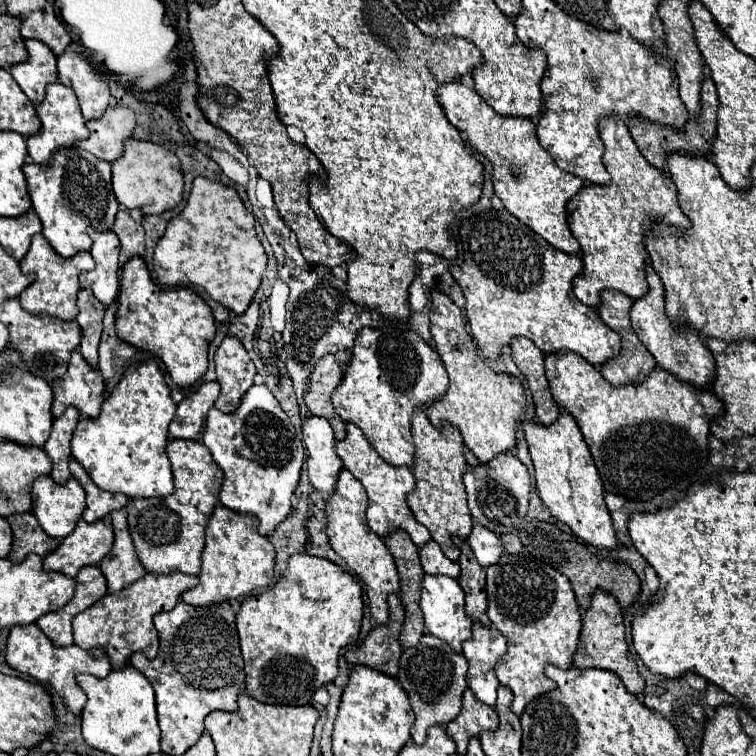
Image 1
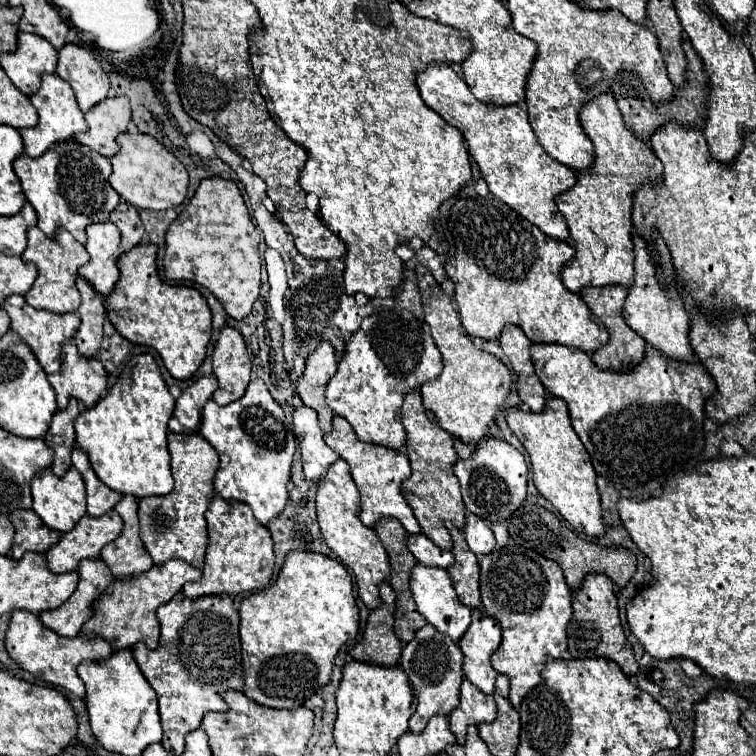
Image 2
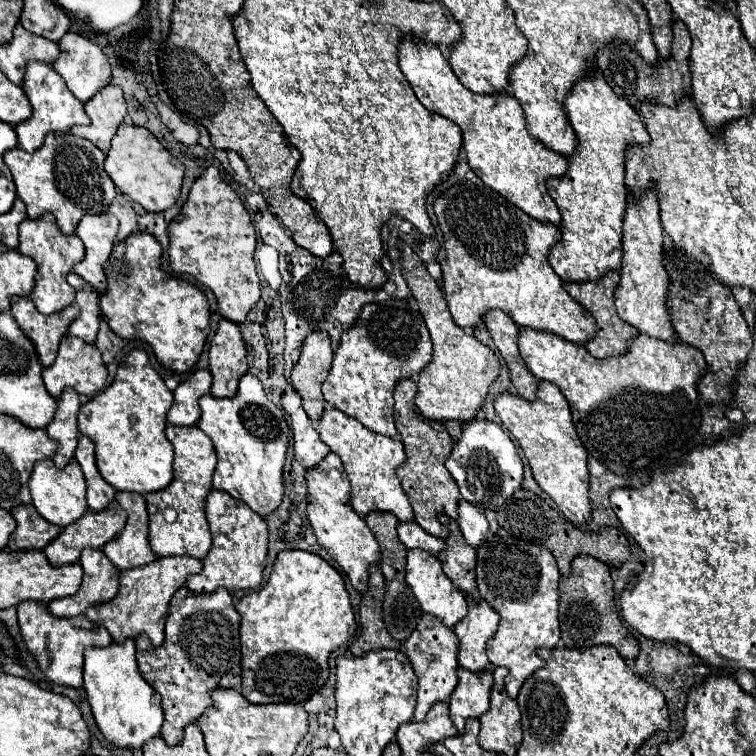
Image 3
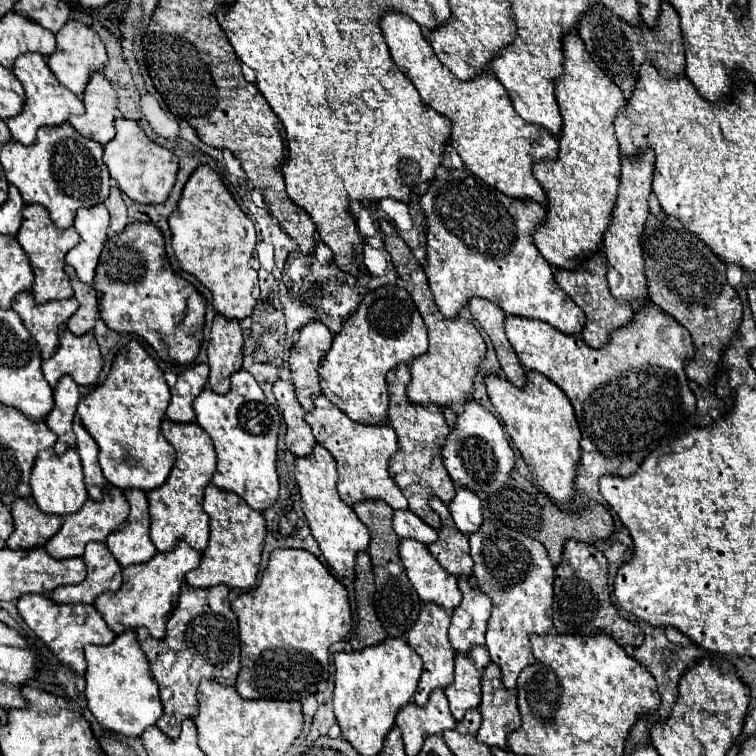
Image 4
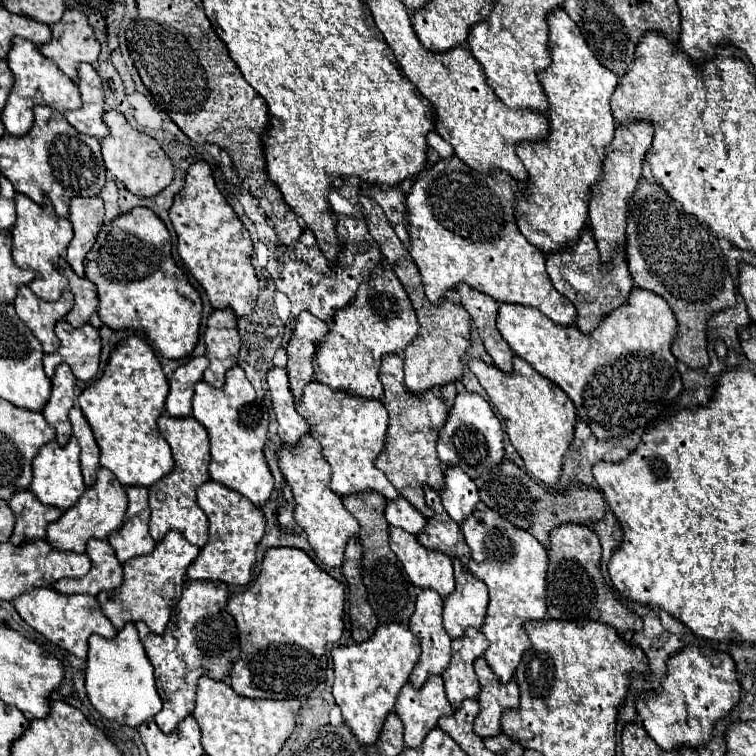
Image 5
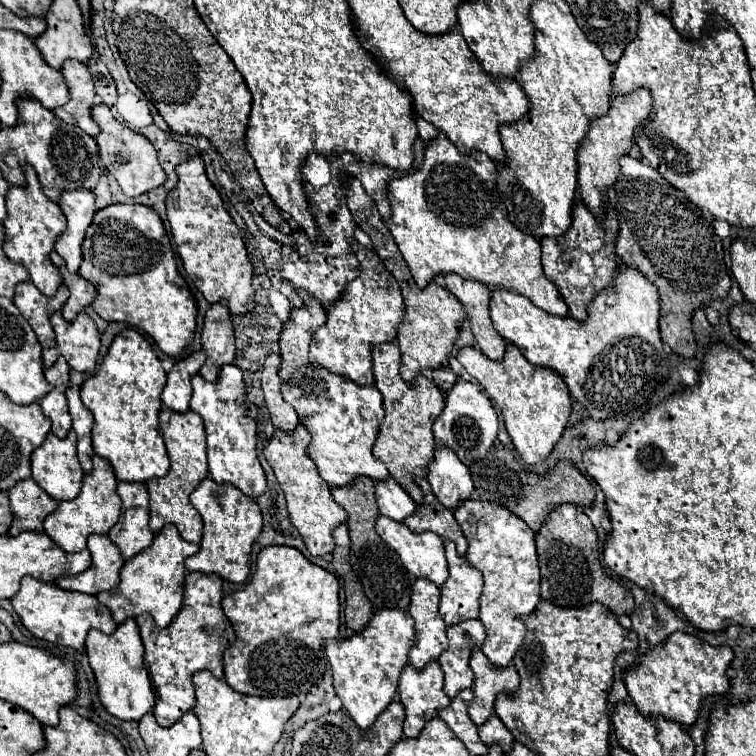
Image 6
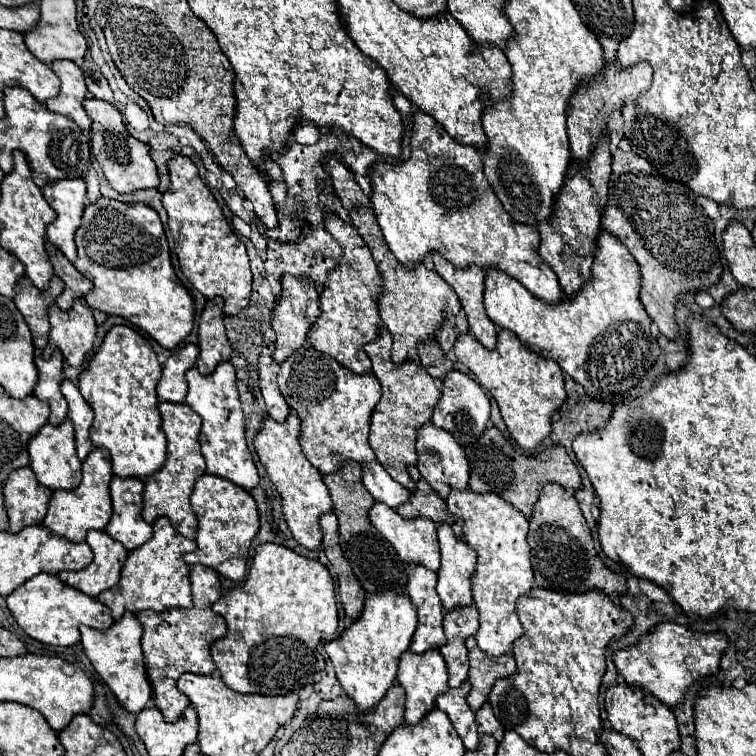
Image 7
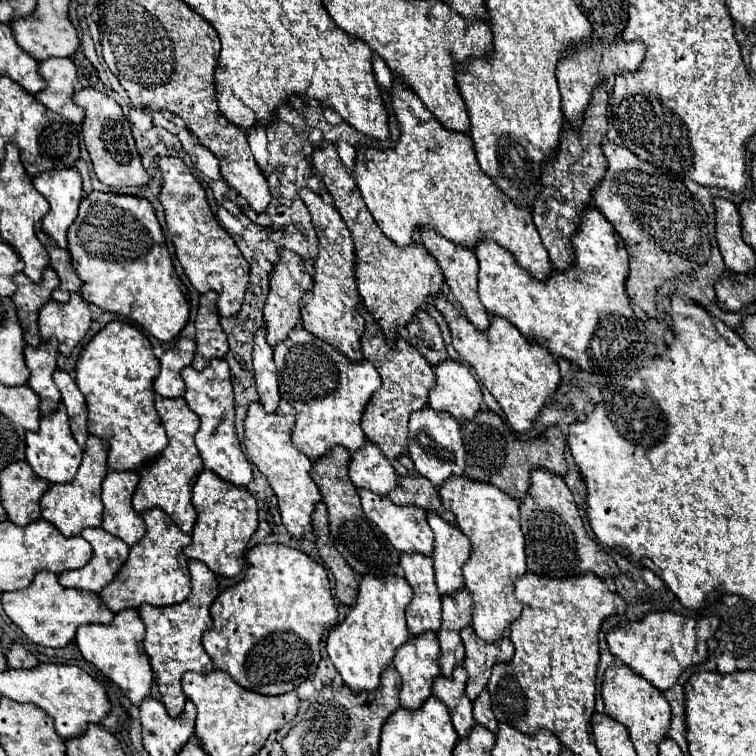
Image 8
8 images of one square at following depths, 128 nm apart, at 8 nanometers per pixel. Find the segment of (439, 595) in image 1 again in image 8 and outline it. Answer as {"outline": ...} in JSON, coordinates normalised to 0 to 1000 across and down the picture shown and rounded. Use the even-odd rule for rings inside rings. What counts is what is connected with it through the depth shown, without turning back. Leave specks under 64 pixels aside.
{"outline":[[[474,646],[474,656],[481,672],[481,680],[508,704],[508,709],[516,714],[516,720],[529,730],[556,730],[569,735],[574,728],[574,706],[569,704],[569,696],[563,693],[563,675],[553,669],[524,669],[513,656],[487,651],[484,646]]]}

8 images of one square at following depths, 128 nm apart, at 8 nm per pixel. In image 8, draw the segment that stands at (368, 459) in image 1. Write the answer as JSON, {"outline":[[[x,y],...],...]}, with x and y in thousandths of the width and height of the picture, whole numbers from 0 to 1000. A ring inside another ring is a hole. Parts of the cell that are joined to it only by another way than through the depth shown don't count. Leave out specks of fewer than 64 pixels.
{"outline":[[[392,431],[378,450],[362,458],[362,479],[368,484],[368,511],[370,511],[370,524],[378,526],[392,542],[392,561],[386,566],[386,585],[389,590],[402,598],[413,611],[429,603],[439,590],[455,590],[463,598],[471,598],[479,593],[479,585],[484,585],[484,577],[476,566],[476,553],[479,545],[489,529],[489,524],[503,513],[503,495],[487,476],[476,479],[463,479],[452,466],[431,455],[429,450],[413,444],[405,439],[405,434]]]}

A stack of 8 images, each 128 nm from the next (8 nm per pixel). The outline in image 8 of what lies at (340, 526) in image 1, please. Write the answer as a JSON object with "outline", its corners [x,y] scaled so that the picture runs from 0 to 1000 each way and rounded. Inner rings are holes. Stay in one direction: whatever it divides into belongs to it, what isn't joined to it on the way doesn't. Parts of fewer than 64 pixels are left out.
{"outline":[[[370,526],[368,542],[360,548],[354,548],[344,532],[331,532],[325,553],[323,553],[323,590],[325,590],[328,608],[357,638],[357,643],[368,659],[368,672],[370,672],[378,701],[389,712],[402,712],[413,704],[410,680],[415,675],[415,667],[423,664],[426,659],[423,659],[421,643],[410,632],[413,611],[407,608],[407,603],[402,603],[397,595],[392,595],[384,582],[389,556],[392,556],[389,537],[384,537],[376,526]]]}

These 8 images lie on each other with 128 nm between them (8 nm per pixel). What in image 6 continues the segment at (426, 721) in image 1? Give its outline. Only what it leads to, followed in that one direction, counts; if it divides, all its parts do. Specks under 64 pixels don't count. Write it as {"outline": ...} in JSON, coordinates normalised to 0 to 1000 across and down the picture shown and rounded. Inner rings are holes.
{"outline":[[[550,765],[545,772],[545,796],[540,807],[550,823],[550,847],[542,857],[542,878],[553,886],[579,873],[593,857],[590,825],[579,810],[579,783],[582,778],[566,765]]]}

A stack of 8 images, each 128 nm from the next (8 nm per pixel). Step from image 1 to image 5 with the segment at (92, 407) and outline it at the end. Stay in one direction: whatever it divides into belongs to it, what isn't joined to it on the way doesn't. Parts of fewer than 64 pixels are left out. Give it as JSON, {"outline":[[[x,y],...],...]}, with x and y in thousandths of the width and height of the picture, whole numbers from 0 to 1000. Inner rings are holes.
{"outline":[[[87,423],[74,429],[74,444],[79,447],[77,468],[87,479],[103,503],[122,503],[130,495],[132,481],[132,444],[122,429],[95,434]]]}

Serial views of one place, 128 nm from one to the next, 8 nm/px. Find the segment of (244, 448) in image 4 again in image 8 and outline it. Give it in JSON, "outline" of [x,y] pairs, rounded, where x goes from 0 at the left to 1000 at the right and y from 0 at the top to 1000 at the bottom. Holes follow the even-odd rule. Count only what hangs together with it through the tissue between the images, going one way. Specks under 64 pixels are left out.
{"outline":[[[278,476],[278,481],[270,489],[257,489],[254,484],[246,484],[238,492],[243,508],[246,508],[246,521],[243,529],[254,540],[254,545],[265,553],[265,566],[259,571],[259,590],[265,595],[265,603],[270,608],[270,619],[280,622],[286,630],[294,635],[312,640],[312,643],[325,643],[333,635],[333,614],[323,603],[317,593],[317,582],[312,577],[310,566],[310,519],[304,508],[304,487],[299,476]]]}

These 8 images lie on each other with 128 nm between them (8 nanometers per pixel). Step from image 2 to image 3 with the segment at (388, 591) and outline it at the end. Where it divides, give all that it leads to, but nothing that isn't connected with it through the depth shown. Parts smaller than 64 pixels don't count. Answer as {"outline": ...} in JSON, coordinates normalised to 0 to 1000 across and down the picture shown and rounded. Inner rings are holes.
{"outline":[[[492,746],[487,754],[487,780],[479,786],[476,794],[476,841],[463,852],[463,862],[468,868],[481,868],[489,860],[521,857],[526,860],[529,852],[511,836],[505,820],[505,783],[508,783],[508,762],[500,746]]]}

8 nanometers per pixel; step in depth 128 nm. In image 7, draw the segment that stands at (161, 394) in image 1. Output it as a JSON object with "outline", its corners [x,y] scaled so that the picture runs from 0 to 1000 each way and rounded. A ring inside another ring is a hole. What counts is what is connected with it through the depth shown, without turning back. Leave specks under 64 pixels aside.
{"outline":[[[148,431],[138,444],[132,460],[122,471],[116,487],[103,500],[103,513],[111,529],[124,542],[119,582],[124,590],[140,593],[148,603],[148,624],[159,632],[193,632],[220,611],[220,574],[214,569],[206,508],[214,497],[214,484],[198,452],[172,431]]]}

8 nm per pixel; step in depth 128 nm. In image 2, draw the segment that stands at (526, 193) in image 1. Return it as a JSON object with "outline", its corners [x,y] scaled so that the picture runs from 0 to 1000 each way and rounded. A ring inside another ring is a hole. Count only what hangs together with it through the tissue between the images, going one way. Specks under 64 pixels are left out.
{"outline":[[[571,82],[566,90],[550,98],[550,111],[558,132],[579,148],[595,167],[614,177],[619,201],[630,212],[646,251],[667,270],[680,275],[696,291],[709,296],[717,307],[735,317],[751,317],[754,307],[749,291],[741,286],[733,262],[749,254],[762,241],[757,222],[730,212],[712,190],[696,153],[696,143],[688,138],[653,140],[640,138],[619,119],[619,111],[593,87]]]}

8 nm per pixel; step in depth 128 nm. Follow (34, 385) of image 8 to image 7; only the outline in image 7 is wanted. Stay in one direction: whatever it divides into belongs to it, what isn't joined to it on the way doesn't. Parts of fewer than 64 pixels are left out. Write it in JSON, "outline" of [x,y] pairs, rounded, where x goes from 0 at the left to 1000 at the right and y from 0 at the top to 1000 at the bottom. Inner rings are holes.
{"outline":[[[71,463],[66,476],[58,476],[56,471],[50,471],[45,479],[50,487],[50,508],[45,513],[45,524],[63,532],[63,537],[66,537],[63,558],[77,561],[90,548],[90,534],[79,519],[79,505],[85,500],[85,495],[82,495],[85,471],[82,471],[82,466]]]}

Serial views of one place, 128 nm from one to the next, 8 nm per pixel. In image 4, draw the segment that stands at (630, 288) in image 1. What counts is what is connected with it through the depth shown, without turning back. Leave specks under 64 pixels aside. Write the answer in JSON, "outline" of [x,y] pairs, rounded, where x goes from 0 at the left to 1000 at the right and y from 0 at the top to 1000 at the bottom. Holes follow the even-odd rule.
{"outline":[[[754,42],[743,50],[746,82],[743,82],[743,101],[733,106],[733,127],[743,151],[743,175],[741,185],[741,204],[735,212],[712,212],[704,220],[706,235],[722,254],[722,288],[706,307],[706,325],[712,333],[733,352],[746,357],[759,357],[767,352],[778,336],[791,333],[796,323],[796,307],[802,307],[802,296],[807,296],[807,280],[812,275],[812,259],[817,251],[817,233],[820,233],[820,201],[815,196],[817,185],[812,177],[812,153],[825,138],[825,127],[820,116],[786,85],[780,71],[775,69],[772,56],[767,53],[765,42]]]}

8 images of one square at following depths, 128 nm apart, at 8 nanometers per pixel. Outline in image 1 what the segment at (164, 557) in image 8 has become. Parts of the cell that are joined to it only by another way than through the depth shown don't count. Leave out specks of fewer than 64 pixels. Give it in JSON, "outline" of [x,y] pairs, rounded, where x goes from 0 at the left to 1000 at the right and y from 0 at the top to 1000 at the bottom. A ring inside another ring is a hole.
{"outline":[[[196,757],[183,770],[161,778],[153,786],[140,786],[135,794],[114,804],[108,812],[98,817],[98,849],[106,857],[127,857],[135,854],[148,876],[148,884],[161,884],[177,862],[193,862],[196,870],[209,865],[209,836],[204,831],[201,815],[217,807],[230,804],[238,786],[249,778],[262,775],[262,762],[251,762],[243,757],[225,759],[201,759]]]}

